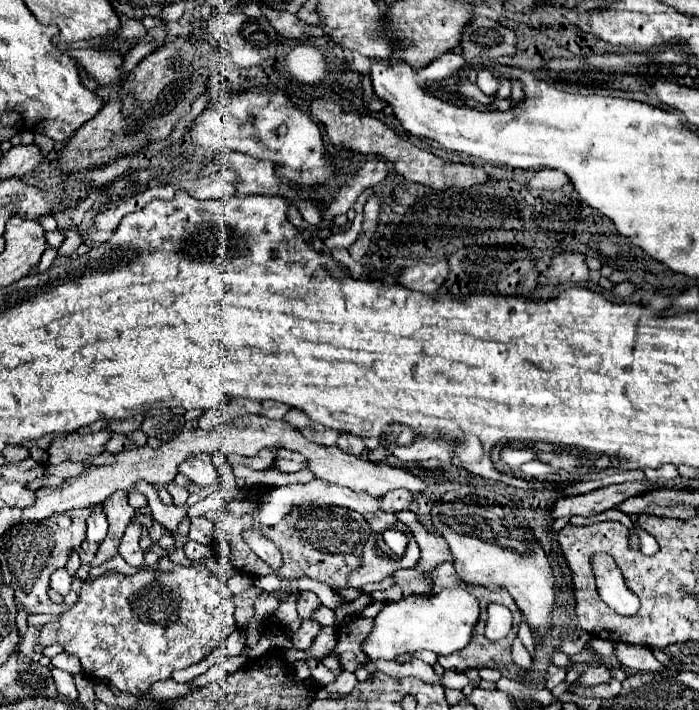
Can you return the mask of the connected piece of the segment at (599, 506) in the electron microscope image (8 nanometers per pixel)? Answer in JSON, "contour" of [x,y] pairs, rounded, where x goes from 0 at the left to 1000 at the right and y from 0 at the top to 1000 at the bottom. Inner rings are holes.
{"contour":[[[916,676],[916,679],[893,679],[893,682],[878,682],[878,685],[867,685],[867,687],[856,687],[847,690],[841,696],[830,696],[830,699],[813,699],[813,701],[801,701],[793,715],[790,715],[790,730],[807,730],[807,727],[850,727],[858,724],[864,718],[881,715],[887,707],[893,707],[896,701],[913,699],[918,693],[927,693],[933,687],[944,687],[944,682],[933,682],[927,676]]]}

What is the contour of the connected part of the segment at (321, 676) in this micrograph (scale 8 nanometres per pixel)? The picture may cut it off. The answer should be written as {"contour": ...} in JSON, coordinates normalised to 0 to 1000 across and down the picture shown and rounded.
{"contour":[[[441,924],[441,927],[438,927],[438,935],[441,935],[443,946],[446,946],[446,955],[449,955],[455,963],[472,963],[472,961],[478,961],[481,949],[478,949],[475,944],[469,944],[469,941],[466,941],[461,932],[455,932],[452,927]]]}

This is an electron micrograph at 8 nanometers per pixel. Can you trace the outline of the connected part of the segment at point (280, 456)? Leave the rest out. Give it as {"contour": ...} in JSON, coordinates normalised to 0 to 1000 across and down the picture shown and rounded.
{"contour":[[[401,631],[395,637],[395,648],[392,648],[392,659],[401,662],[401,665],[426,665],[432,659],[438,659],[441,651],[432,639],[426,637],[418,637],[418,634],[406,634]]]}

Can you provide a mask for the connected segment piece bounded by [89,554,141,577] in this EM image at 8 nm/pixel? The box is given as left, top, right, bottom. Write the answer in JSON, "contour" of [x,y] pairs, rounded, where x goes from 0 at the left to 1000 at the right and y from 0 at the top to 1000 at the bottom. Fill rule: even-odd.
{"contour":[[[167,780],[142,799],[130,801],[127,804],[127,811],[140,813],[155,803],[167,803],[179,810],[192,810],[199,806],[202,800],[195,800],[185,796],[170,780]]]}

